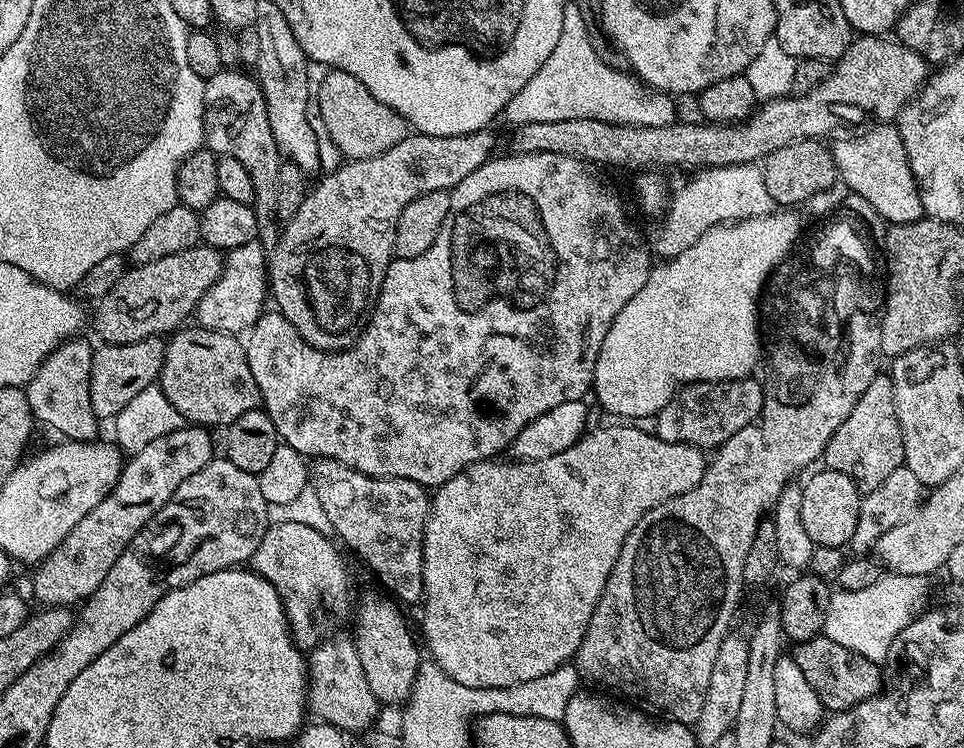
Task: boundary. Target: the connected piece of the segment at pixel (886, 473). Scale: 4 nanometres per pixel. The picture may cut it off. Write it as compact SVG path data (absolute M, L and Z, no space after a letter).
M891 375L876 376L863 385L850 418L834 430L834 438L826 446L822 464L829 472L846 474L855 482L861 493L874 490L894 474L904 463L902 426L898 426L898 414L894 410L894 386Z

